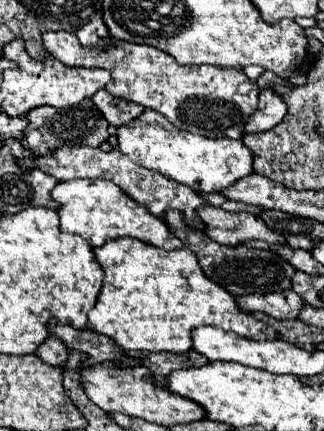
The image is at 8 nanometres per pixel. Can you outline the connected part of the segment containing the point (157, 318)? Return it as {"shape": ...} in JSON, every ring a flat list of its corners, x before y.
{"shape":[[111,238,101,248,93,248,95,258,105,272,103,288,99,292,95,308,89,312,89,328,105,334,115,340,123,350,149,350,149,352,173,352,185,354,193,348,193,330,199,326,215,326,221,330,235,332,239,336,251,340,265,340,267,338,267,324,259,322,251,312,241,310,237,298,229,294,219,284,211,282,199,262,197,254,181,248,181,250,161,250,157,246,147,246,145,242,133,238]]}

